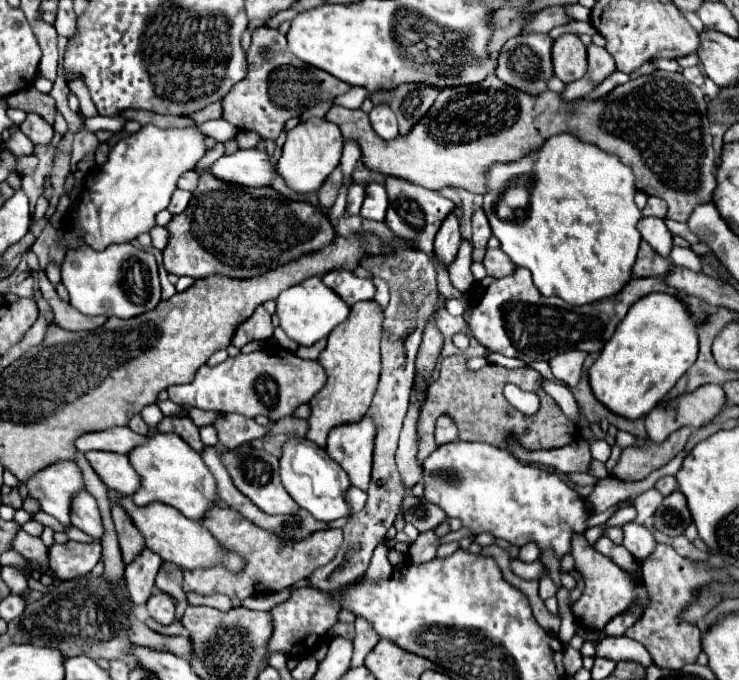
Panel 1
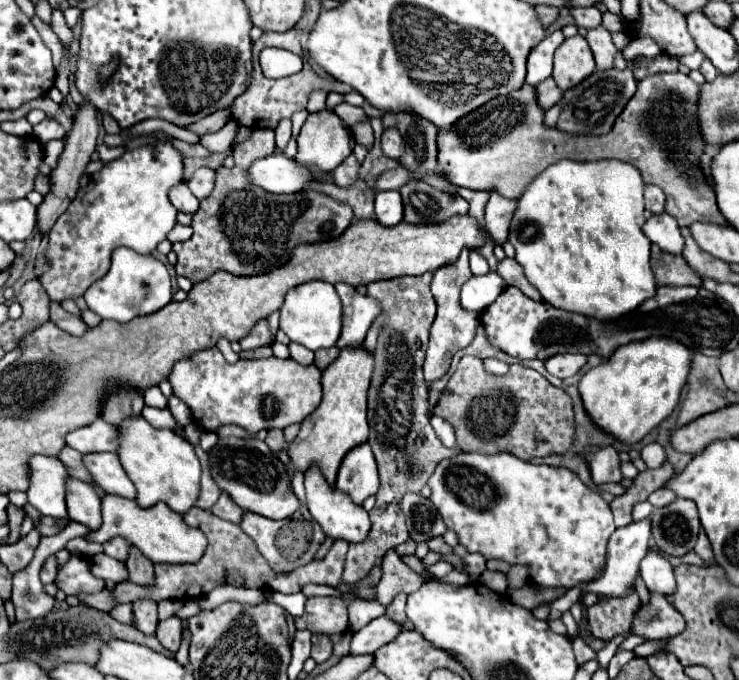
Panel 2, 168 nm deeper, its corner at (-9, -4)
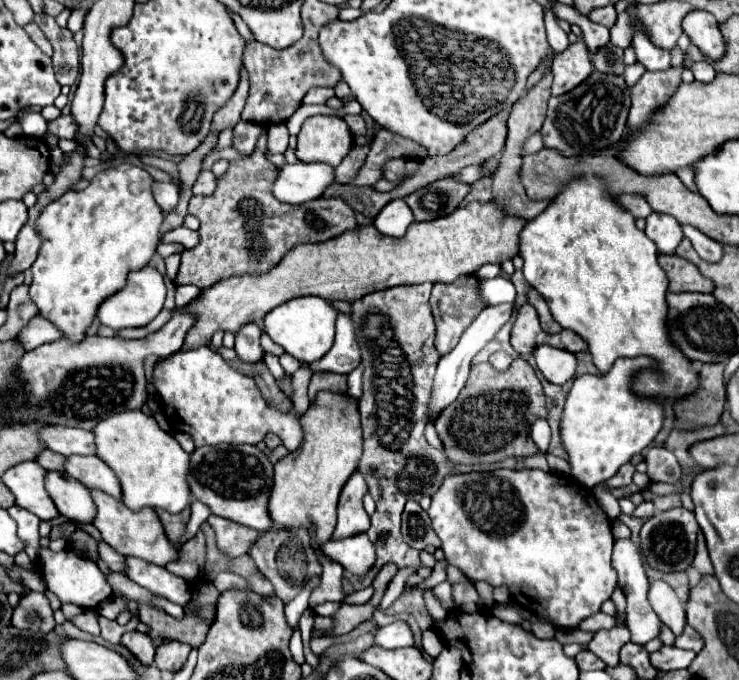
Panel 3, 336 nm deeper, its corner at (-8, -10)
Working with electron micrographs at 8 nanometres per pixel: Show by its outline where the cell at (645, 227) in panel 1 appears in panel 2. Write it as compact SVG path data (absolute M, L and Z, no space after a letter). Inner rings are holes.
M666 212L656 214L646 222L644 224L644 234L648 236L648 240L652 244L658 244L664 252L680 254L682 248L684 248L684 238L680 234L678 222Z

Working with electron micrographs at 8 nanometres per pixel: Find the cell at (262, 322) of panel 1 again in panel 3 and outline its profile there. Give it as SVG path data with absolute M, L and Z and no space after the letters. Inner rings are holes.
M245 324L235 334L235 352L243 362L257 362L263 358L263 348L259 344L261 328L257 324Z

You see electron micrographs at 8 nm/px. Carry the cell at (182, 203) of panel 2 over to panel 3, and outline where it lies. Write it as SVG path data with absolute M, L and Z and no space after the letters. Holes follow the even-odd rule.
M157 182L153 186L153 194L155 194L155 200L159 202L159 206L163 208L163 212L171 212L171 210L175 210L175 206L179 202L181 190L173 182Z

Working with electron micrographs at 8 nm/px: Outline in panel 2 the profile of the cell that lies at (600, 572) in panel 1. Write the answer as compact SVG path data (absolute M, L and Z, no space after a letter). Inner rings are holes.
M606 598L588 608L592 634L600 640L612 640L616 634L632 626L632 618L640 606L640 598Z

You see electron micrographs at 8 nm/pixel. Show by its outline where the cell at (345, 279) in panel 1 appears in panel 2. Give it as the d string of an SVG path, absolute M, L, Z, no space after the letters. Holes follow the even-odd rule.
M336 284L336 292L342 300L342 334L336 342L338 350L362 346L366 332L374 318L380 314L380 306L356 292L354 286Z

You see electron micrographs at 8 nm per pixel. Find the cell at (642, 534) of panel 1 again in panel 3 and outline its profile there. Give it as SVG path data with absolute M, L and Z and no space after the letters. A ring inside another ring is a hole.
M649 582L649 602L655 614L661 618L661 622L667 624L673 630L673 634L681 634L685 626L685 608L675 590L667 582Z

